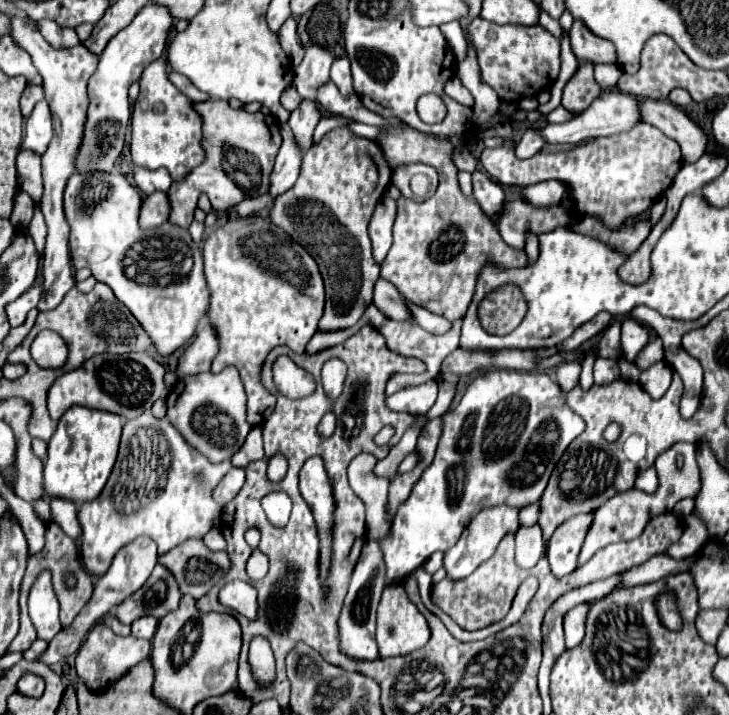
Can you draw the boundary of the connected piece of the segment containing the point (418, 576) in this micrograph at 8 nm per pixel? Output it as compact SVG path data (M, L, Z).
M420 566L418 570L414 570L410 574L410 578L414 578L420 586L420 596L422 596L422 602L424 606L432 612L432 598L430 598L430 592L432 592L432 574L424 570L424 566Z

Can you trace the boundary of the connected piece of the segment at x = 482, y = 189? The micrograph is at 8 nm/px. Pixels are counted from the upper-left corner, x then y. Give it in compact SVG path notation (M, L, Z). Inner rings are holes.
M479 170L472 174L472 184L474 184L474 196L476 196L474 200L496 222L506 198L504 188L498 182L494 182L486 172Z

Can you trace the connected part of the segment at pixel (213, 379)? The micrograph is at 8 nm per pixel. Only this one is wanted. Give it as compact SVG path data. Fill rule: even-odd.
M228 366L222 372L194 374L192 378L182 378L168 394L168 422L180 430L184 440L208 456L212 462L222 462L232 458L244 444L250 424L246 420L246 394L236 368Z

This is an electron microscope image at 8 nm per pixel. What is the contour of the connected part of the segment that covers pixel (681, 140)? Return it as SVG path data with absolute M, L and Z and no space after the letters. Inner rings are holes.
M640 100L640 120L674 138L682 148L686 164L696 162L706 150L704 132L670 100Z

